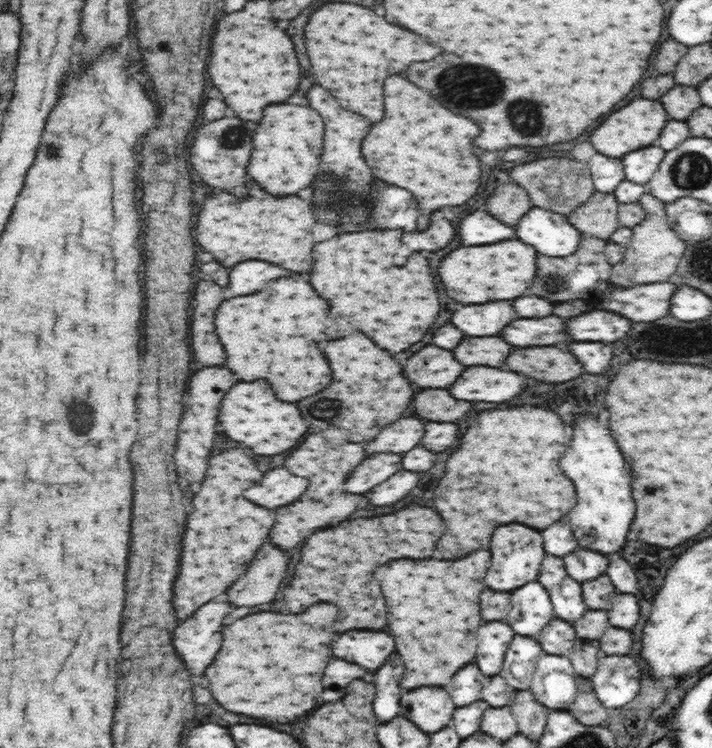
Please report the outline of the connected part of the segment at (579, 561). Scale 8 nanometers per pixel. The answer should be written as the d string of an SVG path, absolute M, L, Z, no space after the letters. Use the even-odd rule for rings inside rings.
M578 548L564 558L564 566L568 576L578 582L584 582L606 573L608 558L596 551Z

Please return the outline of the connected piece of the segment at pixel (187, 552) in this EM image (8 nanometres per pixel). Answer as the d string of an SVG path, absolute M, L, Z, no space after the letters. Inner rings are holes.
M242 450L222 452L208 462L204 482L196 496L192 498L192 512L186 516L186 532L182 540L180 554L180 572L174 582L175 615L180 622L192 616L202 604L226 592L226 588L246 572L246 564L254 558L254 552L260 544L266 542L266 536L276 522L276 514L248 502L242 492L258 482L262 472ZM256 518L262 518L256 522ZM242 538L242 542L238 542Z

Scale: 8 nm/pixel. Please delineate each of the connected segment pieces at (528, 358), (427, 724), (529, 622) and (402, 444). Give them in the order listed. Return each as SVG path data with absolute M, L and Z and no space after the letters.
M534 346L514 350L506 358L504 366L506 370L542 382L564 382L582 374L582 368L576 362L576 358L554 346Z
M424 686L402 694L402 712L424 732L438 732L450 724L454 704L446 690L438 686Z
M538 580L528 581L512 592L512 612L508 624L515 634L535 636L555 619L549 592Z
M400 418L398 422L380 430L380 434L364 446L366 456L380 452L403 454L421 444L424 436L424 422L418 418Z

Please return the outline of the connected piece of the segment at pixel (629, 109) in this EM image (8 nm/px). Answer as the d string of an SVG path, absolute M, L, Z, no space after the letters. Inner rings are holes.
M634 100L630 102L628 106L624 106L622 110L610 114L596 130L594 134L590 136L590 142L596 149L597 153L609 156L610 158L621 158L629 152L636 151L658 140L660 132L664 128L664 124L668 122L670 118L666 116L666 110L662 108L660 102L656 100Z

